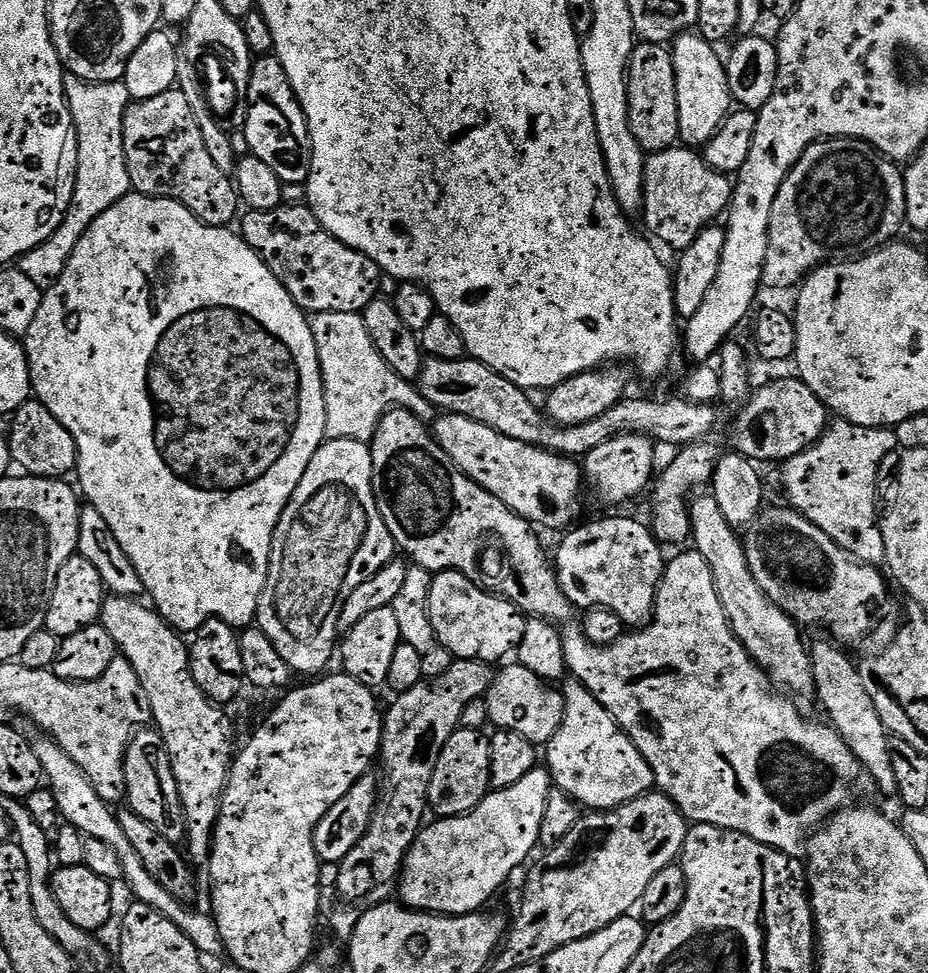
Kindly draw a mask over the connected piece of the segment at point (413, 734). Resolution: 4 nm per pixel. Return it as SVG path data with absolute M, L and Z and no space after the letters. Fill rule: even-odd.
M453 659L450 670L446 670L446 674L438 678L421 680L413 689L399 693L395 697L396 701L389 708L387 705L383 713L384 733L380 743L382 761L384 760L384 780L382 776L376 809L372 812L370 826L366 834L362 834L358 846L354 846L354 850L350 850L350 854L346 854L346 858L338 865L340 877L337 878L336 884L346 895L352 896L355 892L368 892L371 888L380 888L383 884L390 883L392 879L393 883L401 875L404 857L412 849L425 827L424 815L429 815L430 812L428 791L430 778L434 778L434 766L438 766L438 754L442 754L442 746L446 746L446 742L450 742L456 729L461 727L466 706L470 706L470 702L475 700L483 700L489 695L494 684L492 668L491 663L482 660Z

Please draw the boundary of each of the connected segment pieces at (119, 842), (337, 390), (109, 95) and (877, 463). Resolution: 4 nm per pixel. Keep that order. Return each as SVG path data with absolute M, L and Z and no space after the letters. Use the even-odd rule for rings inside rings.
M41 735L40 741L32 744L34 754L38 758L38 762L44 767L44 779L47 787L58 798L58 810L60 811L63 823L73 824L79 832L83 832L85 837L98 842L106 842L108 846L114 846L114 850L121 853L124 857L124 870L126 873L127 883L132 883L132 888L136 891L135 899L143 904L154 906L166 918L170 918L170 922L174 922L174 926L178 926L178 930L182 930L182 934L186 934L186 938L190 938L190 942L194 942L194 946L205 957L221 955L224 952L224 943L220 937L220 931L216 925L215 919L211 915L203 916L200 912L187 912L180 905L181 901L173 892L167 890L151 876L144 867L141 866L138 854L130 846L130 842L126 840L126 834L122 834L122 826L117 815L112 816L109 803L102 799L96 793L96 787L88 781L88 775L80 769L78 762L74 762L66 754L66 750L62 750L62 746L58 746L51 736Z
M318 312L311 317L314 342L318 346L318 362L324 383L324 401L326 402L325 437L330 440L362 440L371 441L378 430L382 418L391 409L404 405L421 417L433 415L434 409L409 381L401 380L395 370L378 354L378 346L370 338L366 330L363 315L358 312Z
M71 74L64 77L64 89L72 115L74 129L74 156L76 152L76 176L72 189L72 203L64 216L62 226L46 242L20 257L18 267L34 286L41 290L54 287L66 270L74 254L74 246L86 234L86 230L114 202L133 191L124 149L124 116L128 112L130 97L123 80L91 84Z
M833 419L819 440L809 444L804 451L792 456L783 465L784 488L792 499L791 507L811 524L821 528L828 538L838 535L839 532L844 536L857 536L860 540L874 535L875 532L877 535L876 479L880 476L884 459L892 451L897 451L897 448L896 433L891 428L867 428L851 424L848 420Z

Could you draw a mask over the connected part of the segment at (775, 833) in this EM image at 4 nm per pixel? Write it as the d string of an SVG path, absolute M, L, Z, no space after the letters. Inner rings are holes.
M686 550L677 551L680 553L673 560L671 557L665 563L664 575L661 576L660 584L656 588L656 605L652 609L650 619L643 626L620 635L617 640L609 644L596 644L586 636L579 623L567 625L562 632L564 667L570 673L571 679L586 686L586 690L590 690L590 694L594 694L594 698L598 698L598 702L615 718L620 729L628 733L628 737L632 739L642 758L646 758L655 787L667 794L693 825L709 824L738 834L746 834L754 838L754 842L762 842L766 846L778 849L779 852L786 853L787 856L803 857L804 843L807 842L808 835L810 840L813 833L824 822L824 806L828 804L826 788L830 782L828 768L840 762L852 762L856 755L854 750L850 750L850 746L846 746L846 742L836 733L835 728L827 723L815 724L812 720L804 720L803 714L786 697L772 692L765 669L745 650L744 644L734 634L724 604L718 598L716 579L709 563L695 550L682 551Z

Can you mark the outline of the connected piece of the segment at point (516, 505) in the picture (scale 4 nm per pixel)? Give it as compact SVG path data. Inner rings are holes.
M440 414L435 417L435 420L436 425L431 425L430 431L442 450L453 460L455 471L468 476L474 483L480 484L494 498L500 499L503 507L517 512L522 518L537 525L544 523L571 525L573 523L571 520L575 518L576 511L580 508L580 484L582 488L582 468L575 459L557 454L544 446L524 444L520 440L504 436L490 426L482 422L474 422L465 416Z

